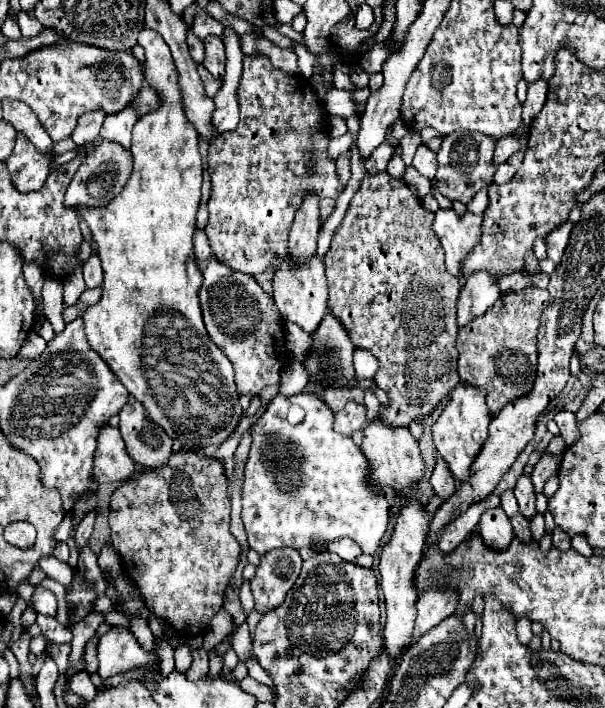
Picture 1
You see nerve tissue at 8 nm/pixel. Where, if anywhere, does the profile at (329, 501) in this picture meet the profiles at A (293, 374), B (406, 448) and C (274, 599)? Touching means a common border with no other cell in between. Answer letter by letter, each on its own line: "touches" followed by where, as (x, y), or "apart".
A: touches (291, 395)
B: touches (369, 470)
C: touches (280, 547)

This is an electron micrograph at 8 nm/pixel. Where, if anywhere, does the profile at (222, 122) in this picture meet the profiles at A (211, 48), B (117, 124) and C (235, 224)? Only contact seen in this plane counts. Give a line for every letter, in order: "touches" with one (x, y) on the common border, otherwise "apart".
A: touches (225, 57)
B: apart
C: touches (237, 99)

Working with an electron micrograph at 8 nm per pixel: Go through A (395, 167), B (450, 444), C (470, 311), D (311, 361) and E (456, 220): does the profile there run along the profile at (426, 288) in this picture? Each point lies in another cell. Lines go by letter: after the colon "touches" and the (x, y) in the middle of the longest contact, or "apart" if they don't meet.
A: touches (392, 176)
B: touches (454, 387)
C: touches (455, 307)
D: touches (344, 327)
E: touches (443, 251)

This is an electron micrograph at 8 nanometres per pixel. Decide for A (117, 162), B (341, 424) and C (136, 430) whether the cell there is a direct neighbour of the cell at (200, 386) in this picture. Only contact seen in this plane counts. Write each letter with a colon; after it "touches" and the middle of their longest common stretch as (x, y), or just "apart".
A: touches (120, 190)
B: apart
C: touches (151, 419)

